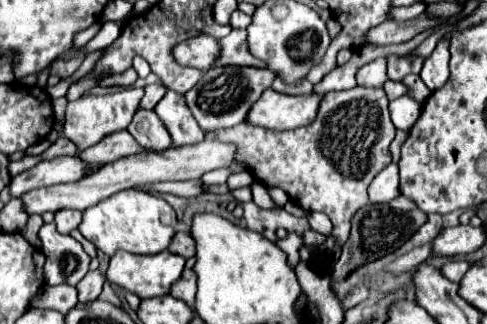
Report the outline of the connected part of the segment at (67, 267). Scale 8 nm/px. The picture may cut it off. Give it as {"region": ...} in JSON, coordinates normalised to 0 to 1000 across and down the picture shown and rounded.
{"region":[[[109,685],[84,698],[80,735],[84,735],[84,772],[97,790],[97,802],[92,802],[92,864],[97,864],[97,877],[105,877],[105,883],[113,883],[113,877],[146,877],[146,883],[154,883],[179,846],[183,790],[170,772],[170,759],[150,728],[129,728],[113,704]]]}

